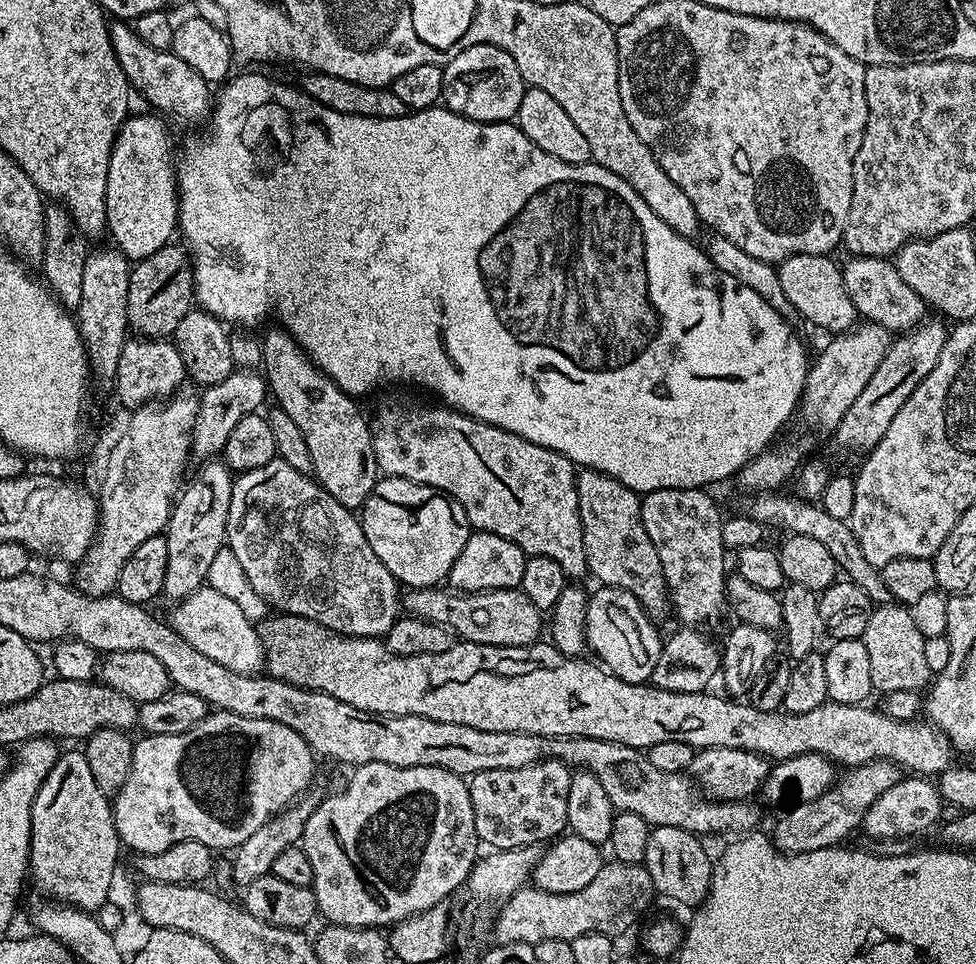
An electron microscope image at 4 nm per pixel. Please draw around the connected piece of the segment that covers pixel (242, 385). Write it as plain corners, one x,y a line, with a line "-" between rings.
234,370
222,382
207,385
199,393
200,409
194,418
192,431
191,459
196,462
205,462
219,457
226,446
226,438
230,438
230,430
238,426
242,418
259,413
260,403
269,399
270,389
265,377
259,371

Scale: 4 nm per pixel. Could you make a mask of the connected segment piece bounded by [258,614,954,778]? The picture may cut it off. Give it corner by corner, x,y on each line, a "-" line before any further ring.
276,614
271,618
265,619
259,625
258,635
260,641
264,644
264,663
267,675
290,682
299,688
325,692
334,698
338,698
338,702
346,702
358,710
372,713
373,716
417,716
418,718
430,718
434,722
458,722
462,726
474,726
474,730
490,730
491,732
525,732
526,734
538,734
539,736
585,736
595,740
618,742
622,746
630,746
641,750
658,746
658,742
686,742
686,746
690,746
694,750
713,748
714,746
730,746
734,750
750,750
759,756
766,756
772,762
789,760
798,754
814,754
818,752
820,755
828,757
837,766
855,766
857,764
868,764
872,760
888,760
892,764
900,765
901,769
907,770
912,774
919,774
924,778
935,777
937,774
953,767
954,764
954,760
952,760
954,749
951,740
940,729
933,728
927,722
917,722
916,720
894,722
894,718
890,718
882,710
876,709
875,712
874,709
868,708
869,706
833,704
831,702
826,702
814,710
806,710
802,714
794,714
783,710
767,712
766,710
758,710
753,704
747,702
737,702
735,699
725,698
723,695
720,695
721,697
715,696
712,690
670,692
665,688
654,688
648,684
631,684
630,682
622,682
617,676
609,674
599,663
593,662
591,659
562,654
551,642
537,642
526,646
486,646
478,642
460,640
454,646
450,646
450,650
442,650
442,654
399,656
387,648
383,639
370,636
343,636
341,632
334,632
310,618
289,616
287,614

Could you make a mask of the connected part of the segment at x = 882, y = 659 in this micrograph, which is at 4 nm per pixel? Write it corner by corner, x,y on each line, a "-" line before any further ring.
889,602
873,607
862,639
870,658
872,687
877,693
887,694
894,690
920,692
929,687
934,673
930,666
926,666
925,638
905,605

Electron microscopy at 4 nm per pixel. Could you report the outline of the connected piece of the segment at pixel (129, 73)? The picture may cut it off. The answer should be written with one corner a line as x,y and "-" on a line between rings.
113,23
110,31
114,54
126,74
129,85
135,91
137,88
157,108
153,108
157,113
165,117
177,116
178,119
185,120
188,124
196,124
199,120
209,119
210,109
214,104
210,85
197,72
190,70
190,66
186,66
182,58
178,58
170,50
163,52
154,50
154,46
146,46
146,42
138,38
136,29
131,23

